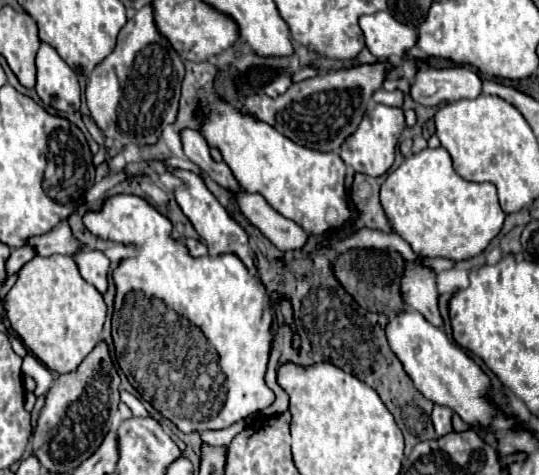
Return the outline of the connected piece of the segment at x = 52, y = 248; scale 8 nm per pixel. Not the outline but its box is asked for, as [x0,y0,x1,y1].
[27,220,81,256]

